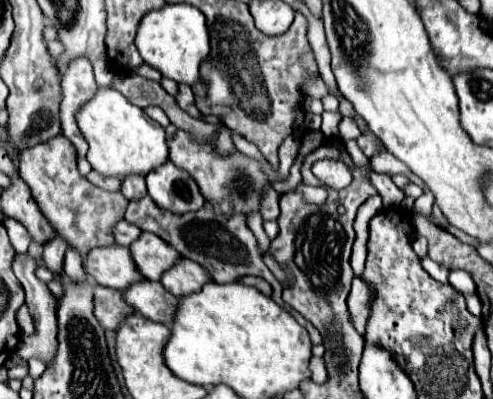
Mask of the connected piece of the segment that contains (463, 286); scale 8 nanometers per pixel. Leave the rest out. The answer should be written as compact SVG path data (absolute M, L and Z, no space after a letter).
M462 269L450 271L450 285L452 285L456 291L464 293L464 295L470 295L470 293L476 291L472 277L468 275L468 271L462 271Z

